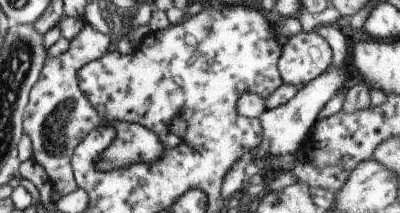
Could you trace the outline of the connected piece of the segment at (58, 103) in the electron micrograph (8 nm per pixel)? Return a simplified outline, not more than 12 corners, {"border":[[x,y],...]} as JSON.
{"border":[[88,23],[47,56],[22,122],[52,194],[77,190],[77,148],[108,119],[78,72],[111,39]]}

